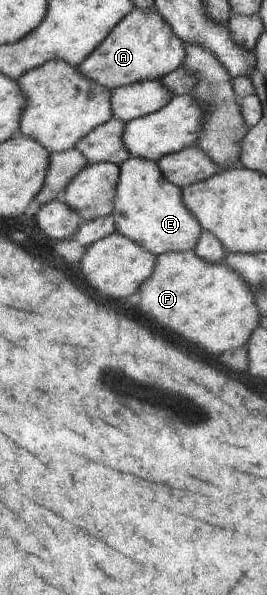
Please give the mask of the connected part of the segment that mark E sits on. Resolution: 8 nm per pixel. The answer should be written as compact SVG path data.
M133 156L120 169L116 210L112 214L118 232L157 255L195 249L202 233L200 223L184 205L182 189L168 181L158 163Z

